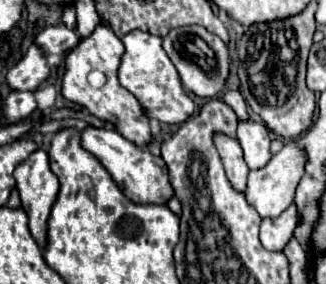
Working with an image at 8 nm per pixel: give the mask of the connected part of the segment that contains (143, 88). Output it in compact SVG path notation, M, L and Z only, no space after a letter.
M133 30L121 38L125 46L125 54L119 66L119 82L125 90L129 90L141 104L143 114L151 120L159 120L165 124L183 124L195 112L195 102L185 92L179 72L163 50L161 36L153 36L149 32Z

